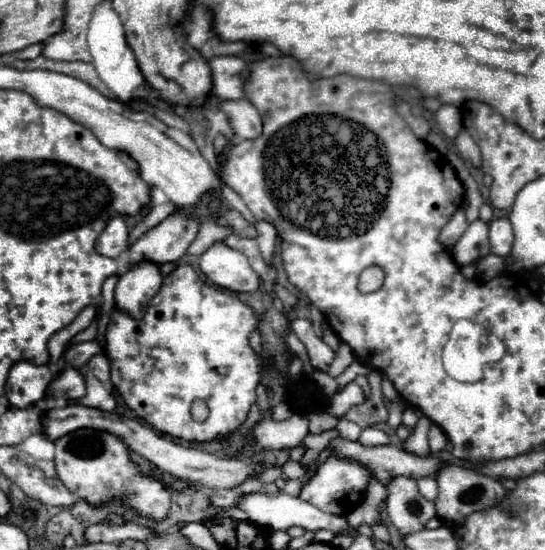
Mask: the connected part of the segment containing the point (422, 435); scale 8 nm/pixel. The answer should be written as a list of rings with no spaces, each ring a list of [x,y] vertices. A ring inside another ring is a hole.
[[[421,415],[415,429],[411,431],[411,437],[405,441],[405,449],[415,453],[415,455],[429,455],[431,453],[429,443],[427,443],[429,427],[431,427],[431,421],[425,415]]]

